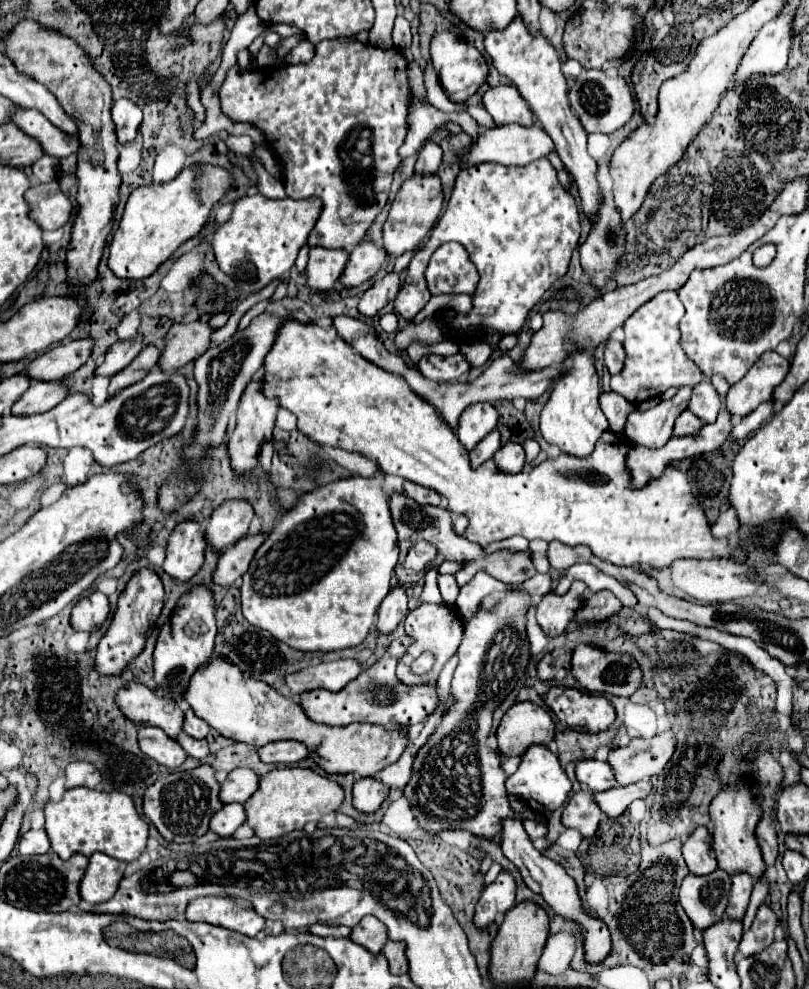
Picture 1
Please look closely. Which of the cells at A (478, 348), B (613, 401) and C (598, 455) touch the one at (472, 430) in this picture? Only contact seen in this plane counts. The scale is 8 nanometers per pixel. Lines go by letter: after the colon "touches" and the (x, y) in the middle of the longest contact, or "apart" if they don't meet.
A: apart
B: apart
C: touches (461, 442)

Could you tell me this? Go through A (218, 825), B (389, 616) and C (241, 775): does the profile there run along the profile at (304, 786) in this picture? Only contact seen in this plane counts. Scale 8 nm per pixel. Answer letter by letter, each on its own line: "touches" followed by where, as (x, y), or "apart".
A: touches (245, 813)
B: apart
C: touches (253, 792)

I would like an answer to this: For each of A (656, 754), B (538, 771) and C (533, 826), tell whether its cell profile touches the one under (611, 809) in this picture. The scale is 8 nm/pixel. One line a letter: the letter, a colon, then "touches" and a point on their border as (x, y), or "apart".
A: touches (633, 782)
B: apart
C: apart

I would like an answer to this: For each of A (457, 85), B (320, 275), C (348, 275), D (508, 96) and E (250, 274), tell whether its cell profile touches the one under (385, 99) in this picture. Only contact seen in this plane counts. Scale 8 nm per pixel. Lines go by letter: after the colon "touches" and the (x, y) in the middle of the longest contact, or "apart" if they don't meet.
A: apart
B: touches (330, 248)
C: touches (357, 244)
D: apart
E: touches (319, 212)

